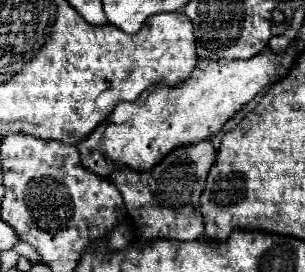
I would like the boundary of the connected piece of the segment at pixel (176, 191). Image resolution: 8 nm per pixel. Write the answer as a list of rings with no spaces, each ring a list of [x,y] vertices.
[[[200,140],[196,144],[184,144],[166,154],[152,170],[136,172],[132,168],[114,170],[108,180],[118,188],[124,198],[128,216],[136,224],[136,234],[140,242],[154,238],[172,240],[196,240],[204,234],[202,212],[198,212],[200,194],[206,184],[206,176],[216,160],[216,150],[210,140]]]

